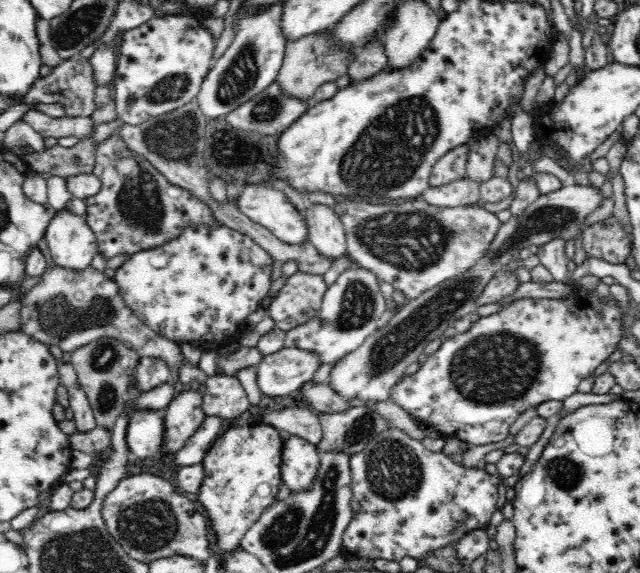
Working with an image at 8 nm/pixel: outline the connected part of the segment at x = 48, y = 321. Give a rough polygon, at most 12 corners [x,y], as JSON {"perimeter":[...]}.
{"perimeter":[[48,267],[18,331],[66,357],[116,338],[187,387],[210,376],[140,321],[114,278]]}

